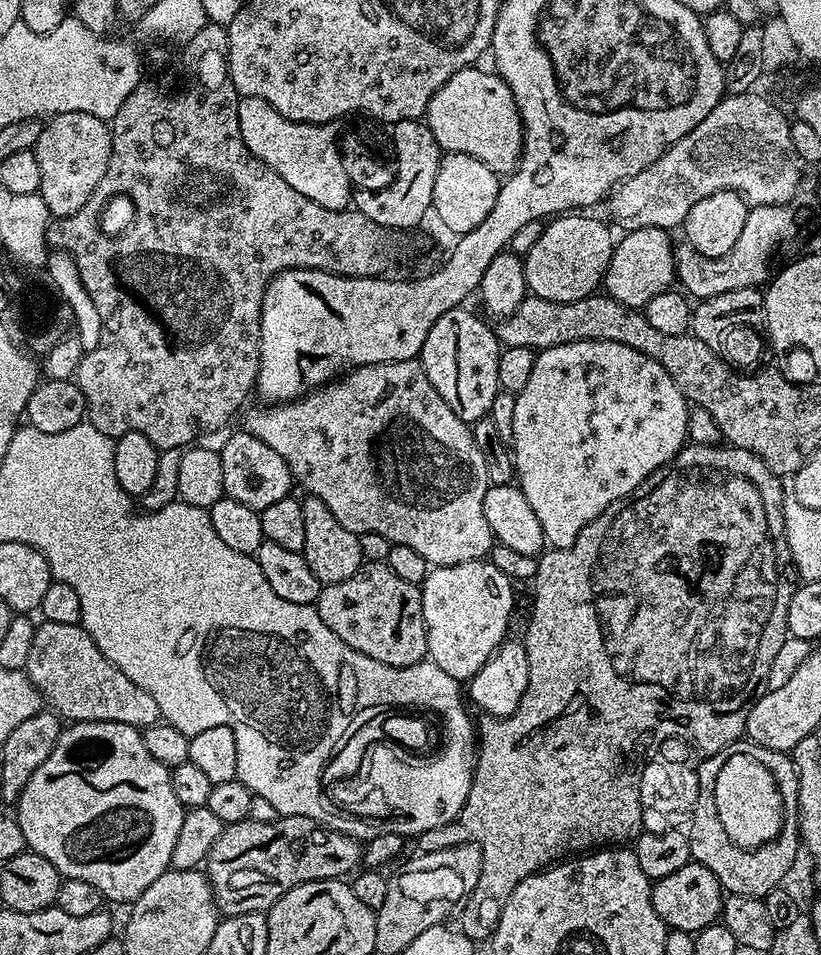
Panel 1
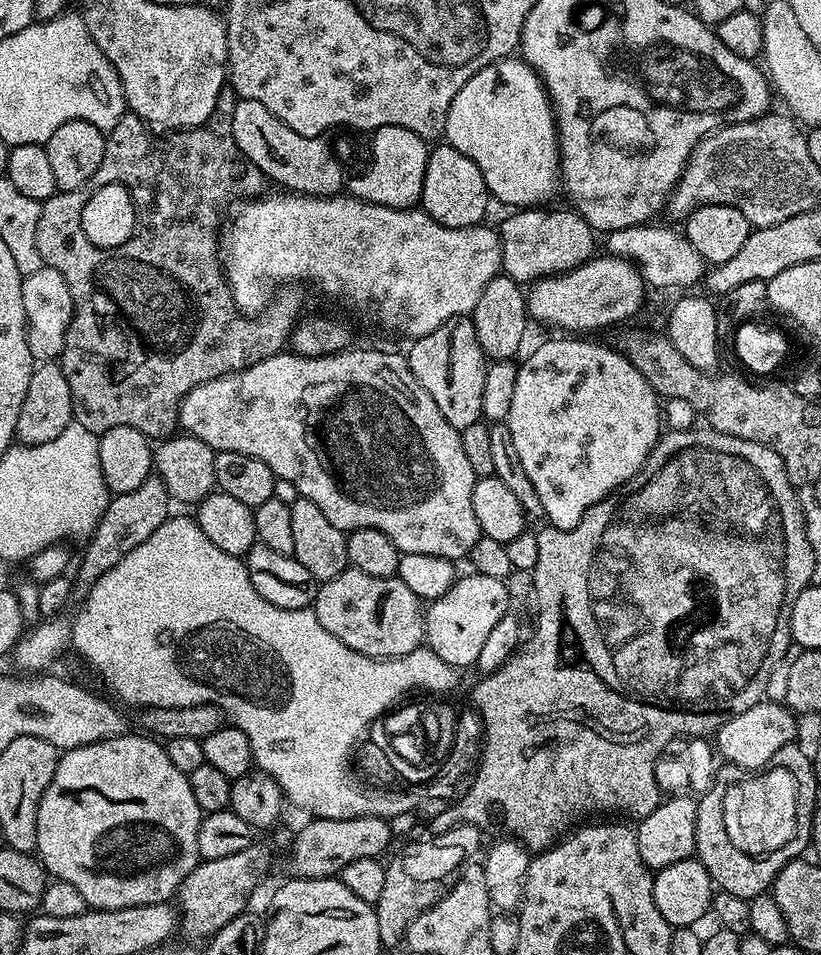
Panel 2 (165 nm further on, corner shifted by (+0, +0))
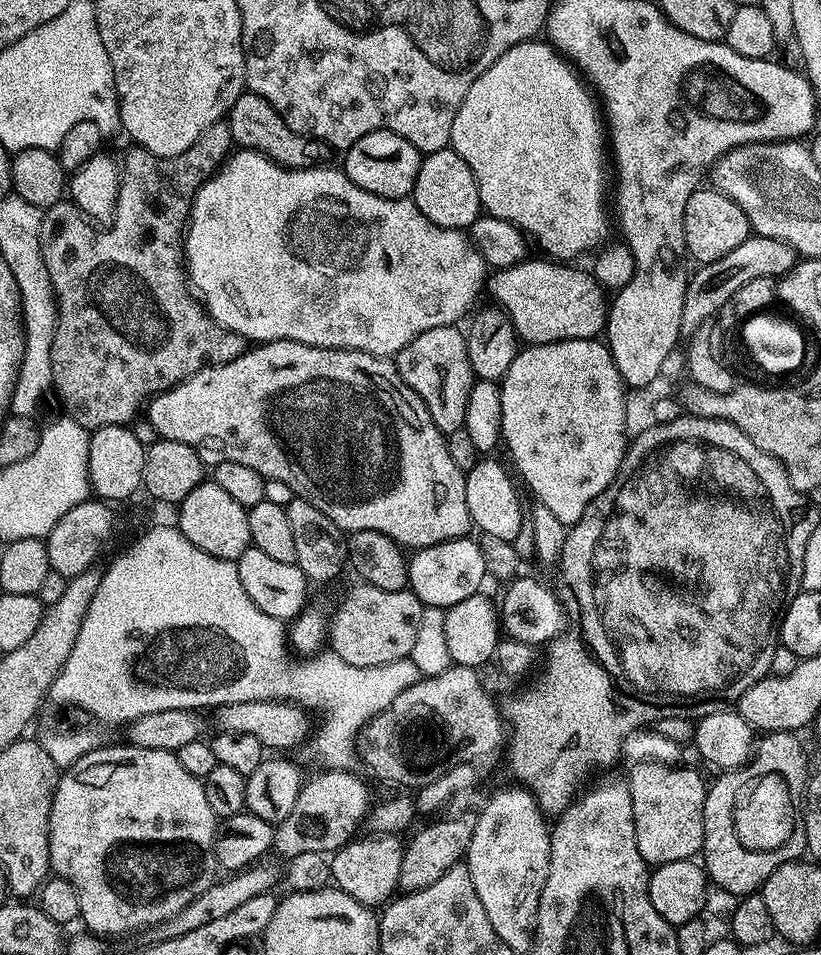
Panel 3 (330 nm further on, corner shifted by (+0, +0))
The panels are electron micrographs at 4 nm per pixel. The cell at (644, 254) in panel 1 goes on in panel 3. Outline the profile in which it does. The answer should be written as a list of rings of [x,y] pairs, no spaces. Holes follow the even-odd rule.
[[[525,258],[519,264],[493,271],[486,284],[487,295],[497,300],[495,303],[514,326],[517,337],[525,345],[599,337],[608,319],[605,289],[592,277],[591,271],[583,272],[572,268],[576,266],[548,258],[539,259]]]

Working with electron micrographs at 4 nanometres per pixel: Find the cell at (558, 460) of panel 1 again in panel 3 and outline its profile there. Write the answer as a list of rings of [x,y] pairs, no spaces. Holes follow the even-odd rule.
[[[603,339],[559,340],[549,344],[530,344],[516,353],[510,370],[499,381],[502,398],[502,440],[516,463],[522,479],[537,496],[538,504],[550,510],[565,526],[582,518],[586,506],[606,490],[624,460],[626,439],[624,423],[628,412],[624,409],[626,385],[620,378],[614,358]]]

